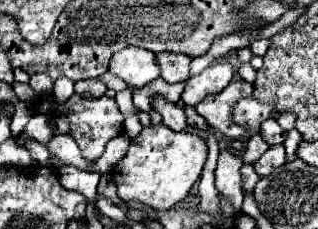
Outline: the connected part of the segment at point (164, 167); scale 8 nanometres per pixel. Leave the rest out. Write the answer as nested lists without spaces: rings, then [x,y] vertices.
[[[148,126],[130,142],[126,156],[114,168],[118,196],[124,202],[140,202],[154,210],[170,210],[190,194],[190,188],[200,180],[208,156],[206,142],[194,132],[174,132],[168,126]]]

